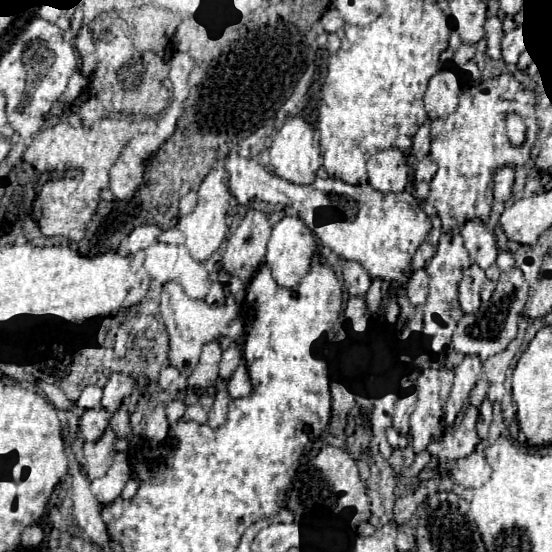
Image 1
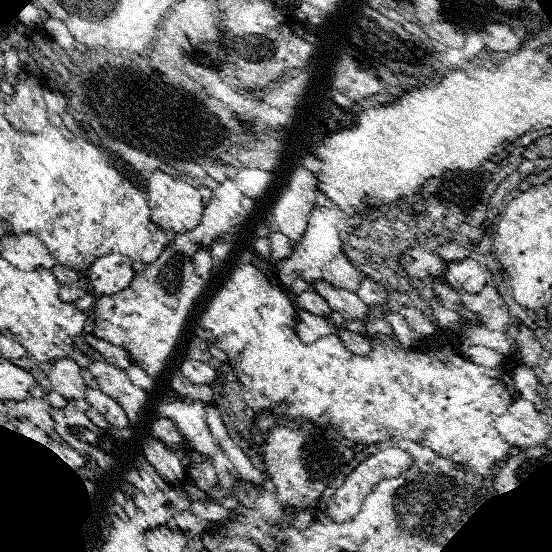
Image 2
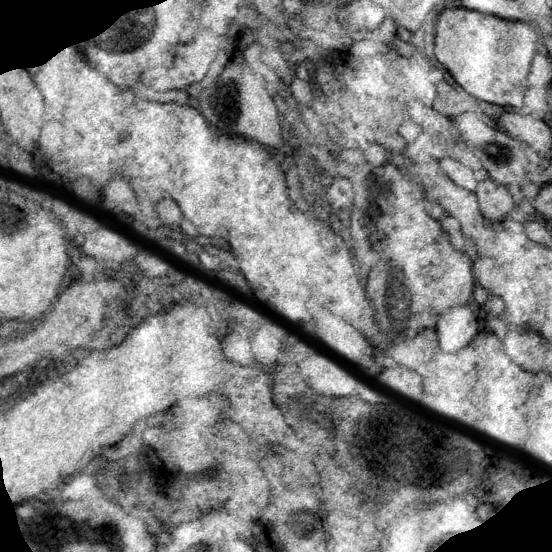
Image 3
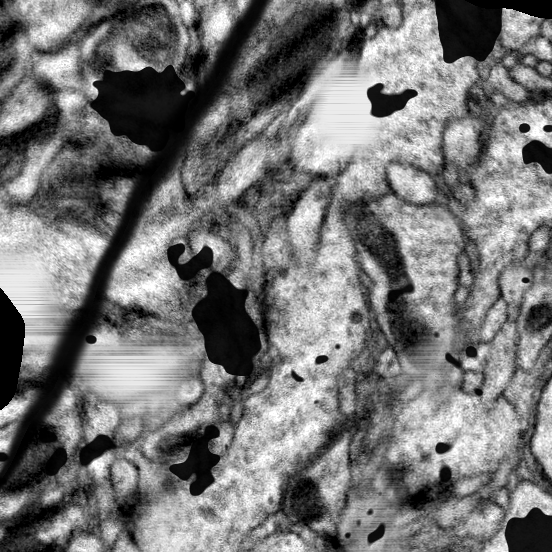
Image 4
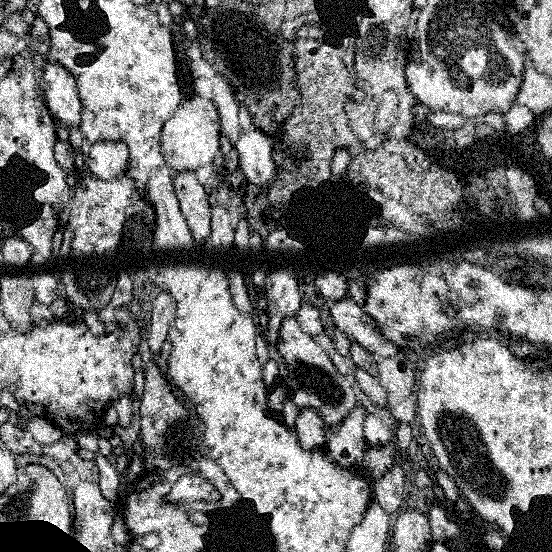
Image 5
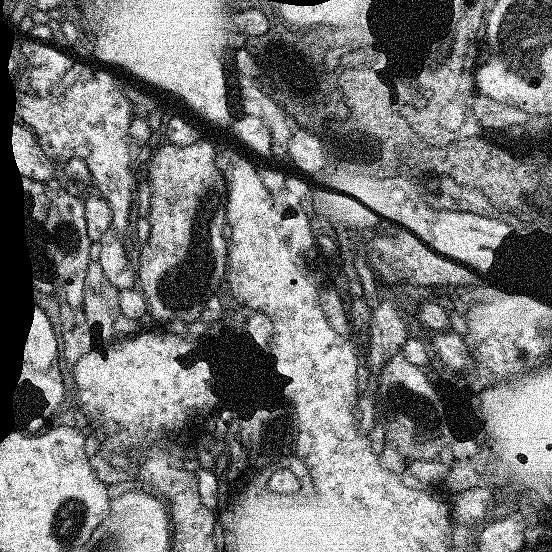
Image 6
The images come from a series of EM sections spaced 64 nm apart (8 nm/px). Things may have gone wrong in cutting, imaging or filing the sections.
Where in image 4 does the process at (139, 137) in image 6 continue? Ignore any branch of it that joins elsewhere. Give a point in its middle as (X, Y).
(464, 192)

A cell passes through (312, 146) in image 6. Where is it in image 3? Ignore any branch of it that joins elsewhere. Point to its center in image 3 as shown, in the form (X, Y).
(325, 375)

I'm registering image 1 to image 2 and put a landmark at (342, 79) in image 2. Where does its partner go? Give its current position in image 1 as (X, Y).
(63, 217)

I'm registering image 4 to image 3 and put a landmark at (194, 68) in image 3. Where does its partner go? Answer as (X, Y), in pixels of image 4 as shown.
(292, 546)

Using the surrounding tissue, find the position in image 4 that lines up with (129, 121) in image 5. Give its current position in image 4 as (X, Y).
(389, 144)

